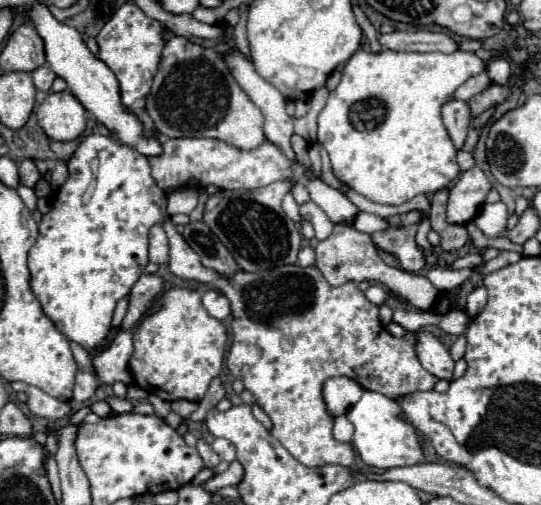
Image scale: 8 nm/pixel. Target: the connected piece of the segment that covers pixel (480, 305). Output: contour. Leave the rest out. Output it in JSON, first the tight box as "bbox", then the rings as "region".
{"bbox":[466,286,488,318],"region":[[[484,286],[474,288],[474,290],[468,294],[468,298],[466,298],[466,312],[468,312],[468,316],[470,316],[470,318],[476,318],[476,316],[484,310],[486,302],[488,302],[488,292],[486,292],[486,288],[484,288]]]}

